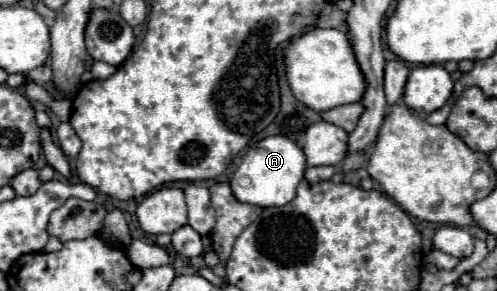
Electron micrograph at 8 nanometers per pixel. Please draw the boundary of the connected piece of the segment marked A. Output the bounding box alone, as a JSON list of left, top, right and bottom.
[231,136,305,208]

